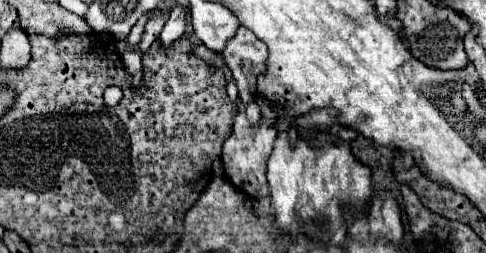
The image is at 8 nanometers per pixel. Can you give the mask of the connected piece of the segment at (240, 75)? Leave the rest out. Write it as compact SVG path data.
M240 27L222 51L232 77L238 83L238 97L246 105L246 117L250 123L260 119L260 107L256 105L256 81L258 75L266 73L266 45L246 27Z

